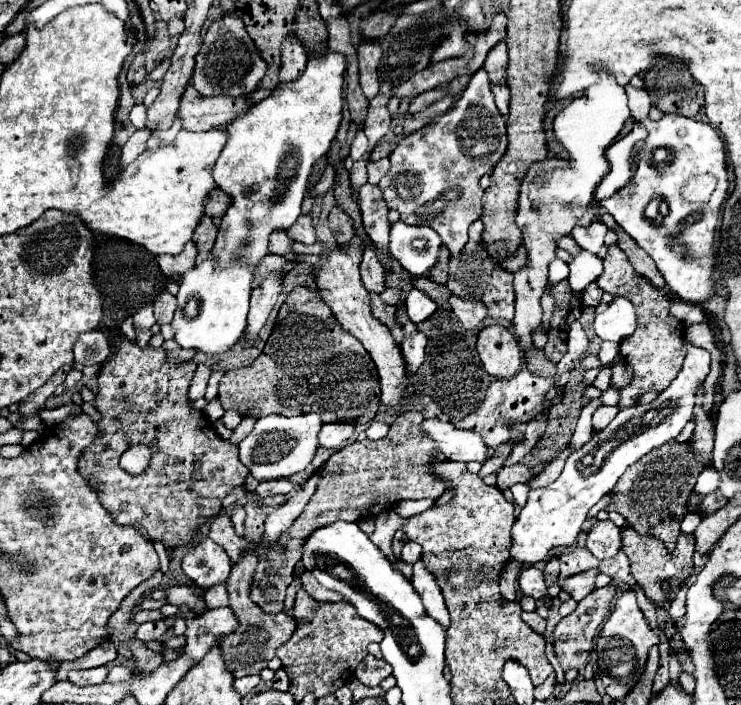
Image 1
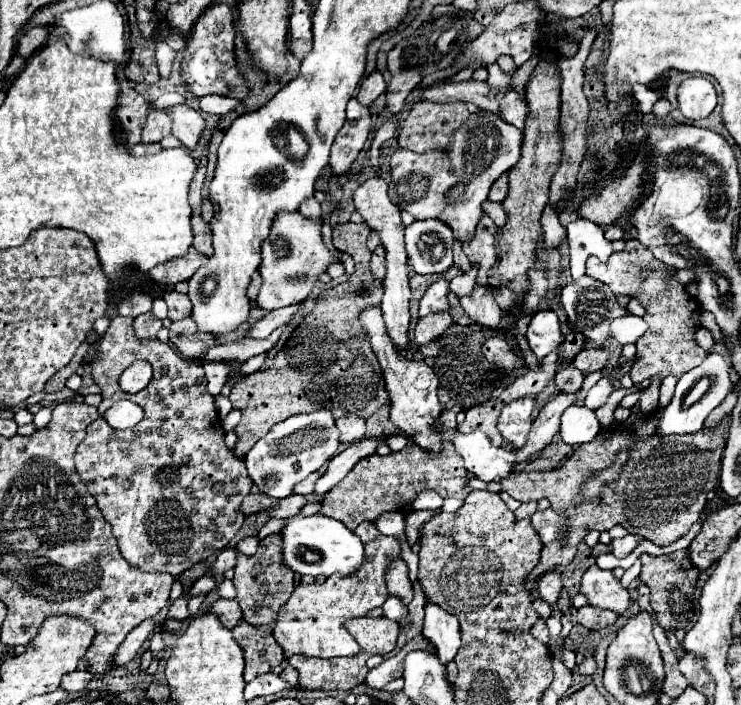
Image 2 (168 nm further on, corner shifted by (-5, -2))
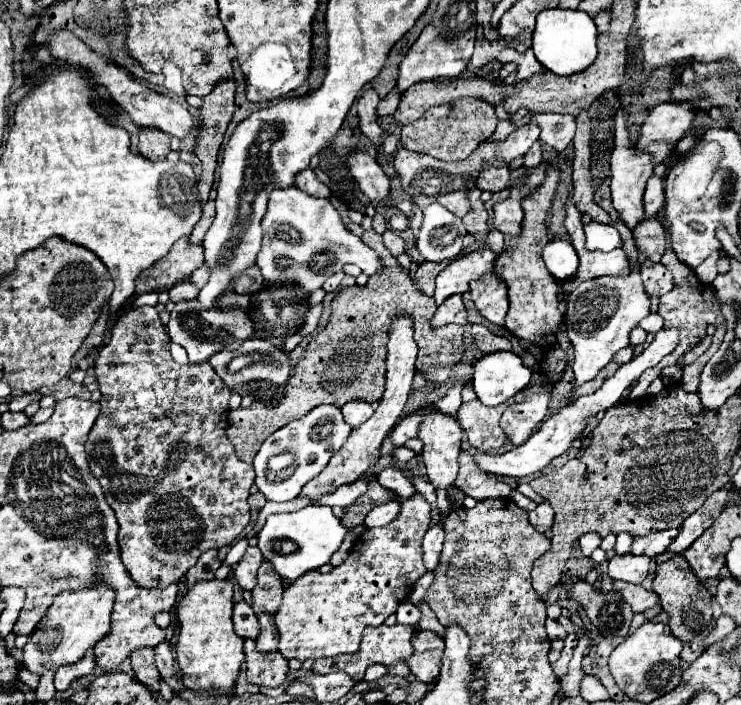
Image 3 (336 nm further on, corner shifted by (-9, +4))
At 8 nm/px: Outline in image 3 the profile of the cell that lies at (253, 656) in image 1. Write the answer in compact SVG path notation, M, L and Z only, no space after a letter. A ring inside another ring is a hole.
M246 639L244 643L246 653L246 679L248 683L266 685L266 687L278 687L286 679L288 661L284 661L284 655L278 651L272 653L260 653L256 649L254 639Z

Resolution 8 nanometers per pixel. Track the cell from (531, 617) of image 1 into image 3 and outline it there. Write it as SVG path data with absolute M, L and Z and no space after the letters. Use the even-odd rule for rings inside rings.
M546 619L546 633L550 639L564 639L566 637L566 629L554 619Z

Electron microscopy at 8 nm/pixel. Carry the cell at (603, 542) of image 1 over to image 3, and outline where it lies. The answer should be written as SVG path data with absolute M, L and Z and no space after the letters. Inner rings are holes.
M666 529L666 531L656 531L656 533L650 533L650 535L644 535L644 537L634 537L632 553L656 557L656 555L666 551L666 547L678 535L678 531L680 529Z

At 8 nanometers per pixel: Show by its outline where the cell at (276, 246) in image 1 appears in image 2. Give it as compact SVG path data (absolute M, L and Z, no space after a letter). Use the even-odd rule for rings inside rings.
M300 211L276 213L270 235L262 243L260 275L262 287L258 293L258 307L272 311L278 307L302 303L316 285L316 279L328 271L332 263L342 263L340 251L330 251L322 241L322 219L306 219Z

